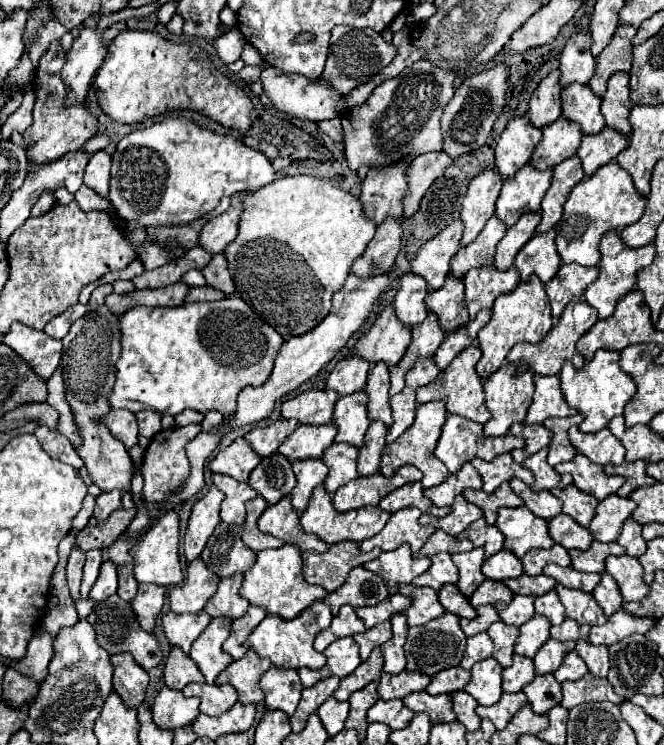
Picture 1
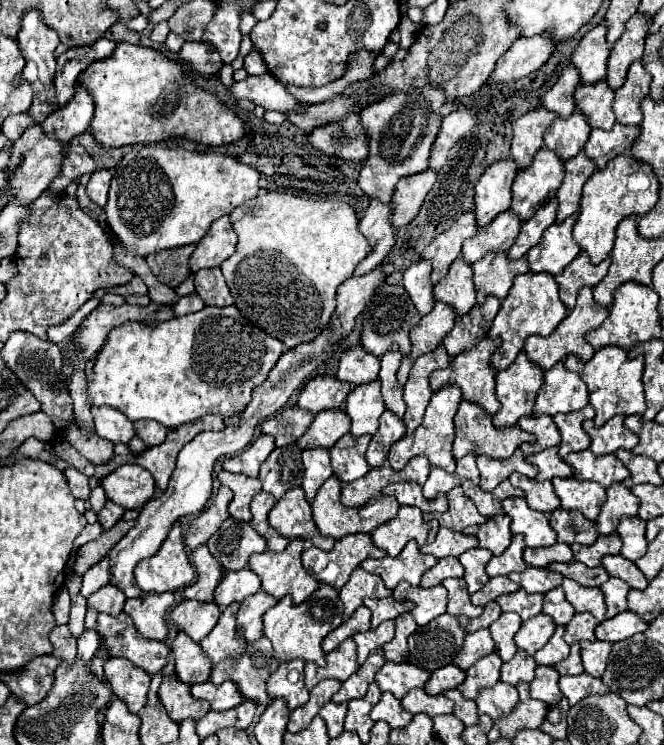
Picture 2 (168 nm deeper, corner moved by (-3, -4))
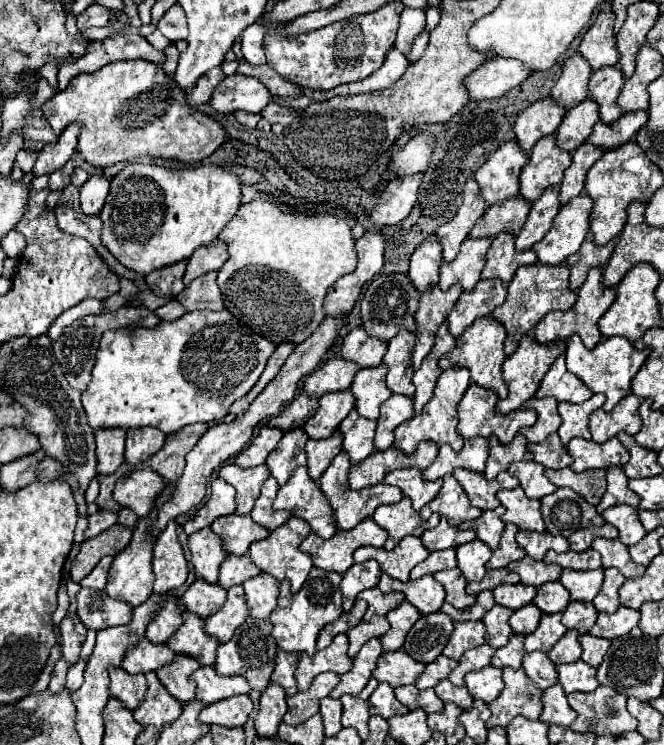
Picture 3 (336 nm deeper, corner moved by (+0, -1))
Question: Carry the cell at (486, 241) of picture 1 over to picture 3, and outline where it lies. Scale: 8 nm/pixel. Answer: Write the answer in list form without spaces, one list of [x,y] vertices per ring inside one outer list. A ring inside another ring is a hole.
[[[521,195],[511,197],[503,203],[495,203],[485,209],[483,217],[471,229],[471,237],[495,237],[501,231],[517,235],[529,215],[531,205]]]

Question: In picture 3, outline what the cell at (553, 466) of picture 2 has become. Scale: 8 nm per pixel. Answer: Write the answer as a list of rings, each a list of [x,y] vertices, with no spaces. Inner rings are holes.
[[[551,433],[543,443],[529,443],[527,449],[533,453],[533,459],[543,467],[563,469],[573,463],[567,447],[561,443],[557,433]]]

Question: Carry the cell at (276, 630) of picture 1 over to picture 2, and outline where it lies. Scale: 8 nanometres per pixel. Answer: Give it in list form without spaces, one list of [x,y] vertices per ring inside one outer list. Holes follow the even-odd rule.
[[[320,584],[320,588],[300,606],[294,606],[290,596],[282,598],[274,608],[270,608],[262,618],[262,632],[274,646],[274,656],[280,662],[302,658],[304,662],[314,662],[318,666],[326,666],[326,654],[322,652],[322,640],[328,632],[342,624],[344,606],[338,598],[338,592],[328,586]]]

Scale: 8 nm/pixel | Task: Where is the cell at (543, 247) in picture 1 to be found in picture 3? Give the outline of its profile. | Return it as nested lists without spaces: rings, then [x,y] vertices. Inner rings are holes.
[[[585,193],[561,205],[549,233],[543,237],[543,241],[533,245],[539,263],[561,265],[569,255],[581,249],[581,243],[589,233],[591,207],[593,199]]]

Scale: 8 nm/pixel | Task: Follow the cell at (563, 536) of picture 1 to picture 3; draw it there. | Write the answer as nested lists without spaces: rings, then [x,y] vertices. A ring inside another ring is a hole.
[[[559,487],[555,493],[541,497],[541,513],[545,527],[563,537],[569,537],[575,529],[601,527],[605,523],[593,505],[567,487]]]

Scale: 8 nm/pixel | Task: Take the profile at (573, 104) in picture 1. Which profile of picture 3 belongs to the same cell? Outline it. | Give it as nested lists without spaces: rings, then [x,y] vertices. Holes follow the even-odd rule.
[[[603,67],[593,71],[589,81],[589,95],[599,103],[601,121],[615,121],[621,117],[621,107],[617,105],[617,97],[623,89],[625,77],[619,67]]]

